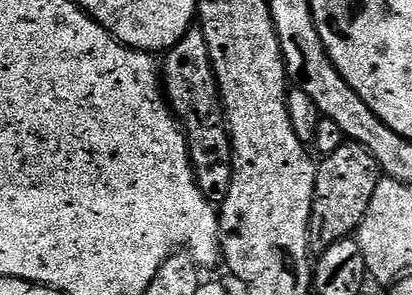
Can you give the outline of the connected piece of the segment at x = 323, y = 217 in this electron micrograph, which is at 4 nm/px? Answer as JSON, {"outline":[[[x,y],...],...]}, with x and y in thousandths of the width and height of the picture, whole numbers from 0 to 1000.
{"outline":[[[835,481],[818,508],[808,508],[808,522],[786,529],[772,546],[765,573],[765,668],[755,702],[755,763],[745,783],[745,837],[757,858],[782,861],[799,847],[799,834],[808,834],[808,820],[828,820],[869,790],[871,759],[886,739],[886,712],[896,712],[905,644],[915,644],[922,607],[917,549],[905,536],[905,522],[896,522],[896,508],[886,508],[886,495],[874,488]]]}

